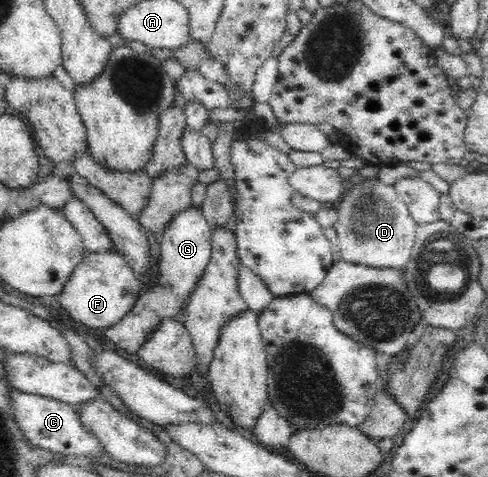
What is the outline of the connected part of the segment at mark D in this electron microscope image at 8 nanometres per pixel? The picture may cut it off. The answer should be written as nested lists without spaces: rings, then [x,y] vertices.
[[[378,175],[368,176],[362,182],[347,183],[335,206],[336,222],[334,222],[333,228],[338,232],[338,242],[335,247],[336,257],[357,266],[403,271],[411,258],[418,224],[410,216],[407,204],[400,198],[394,185],[384,184]]]

